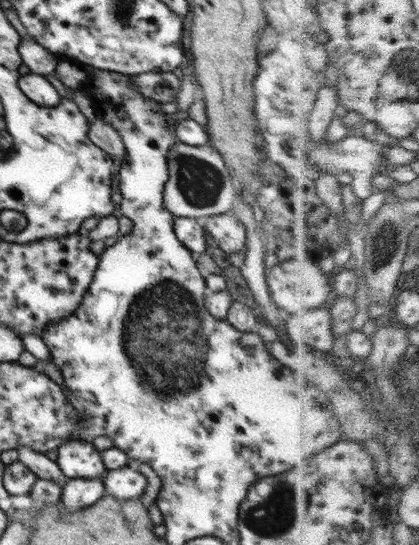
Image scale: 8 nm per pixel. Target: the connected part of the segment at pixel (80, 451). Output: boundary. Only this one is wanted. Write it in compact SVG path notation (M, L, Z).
M85 440L65 441L57 452L56 463L69 479L102 478L107 473L99 450Z

